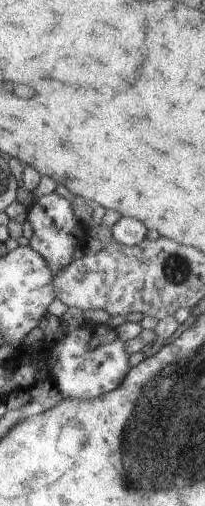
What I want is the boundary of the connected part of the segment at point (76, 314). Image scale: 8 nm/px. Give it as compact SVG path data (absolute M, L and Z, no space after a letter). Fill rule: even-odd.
M69 307L69 311L63 317L59 317L63 328L62 337L45 344L41 355L45 357L47 363L49 381L59 389L63 398L91 401L109 394L125 381L125 375L129 375L131 371L129 366L131 354L126 352L125 341L119 338L113 343L105 343L89 351L88 343L94 331L89 328L83 313L85 311L81 309Z

